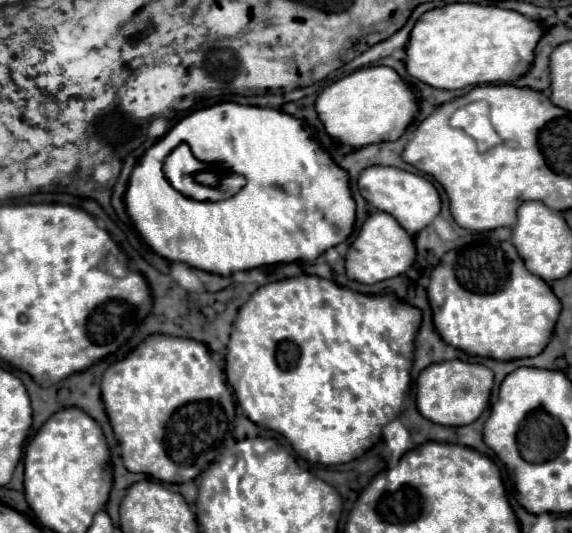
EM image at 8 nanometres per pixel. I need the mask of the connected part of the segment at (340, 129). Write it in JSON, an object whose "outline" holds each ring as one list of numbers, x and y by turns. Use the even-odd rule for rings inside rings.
{"outline":[[370,66,352,72,328,86,314,102,324,132,344,146,364,148,378,142,398,140,412,122,418,106,406,82,388,66]]}

